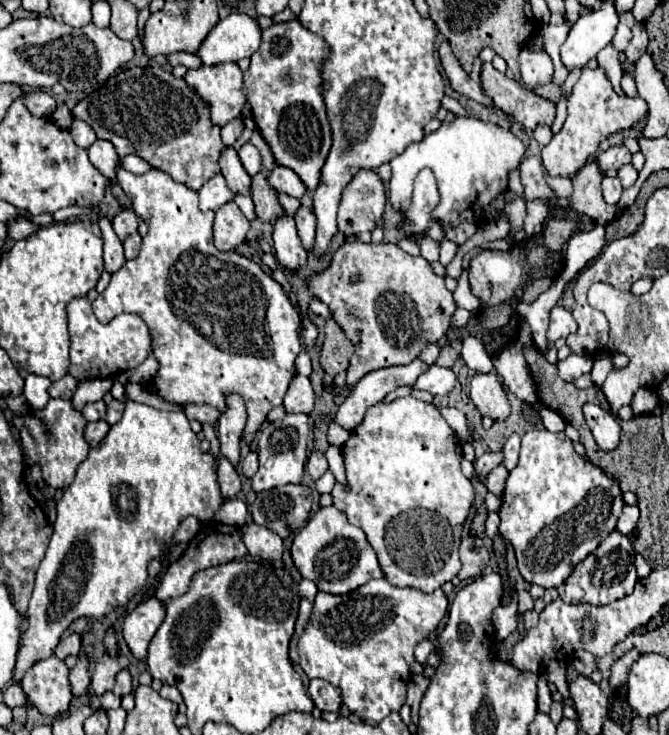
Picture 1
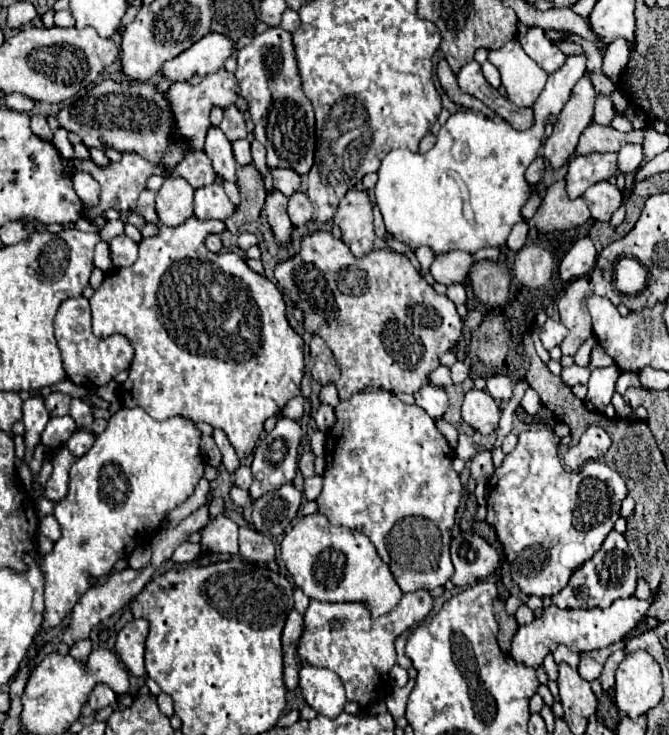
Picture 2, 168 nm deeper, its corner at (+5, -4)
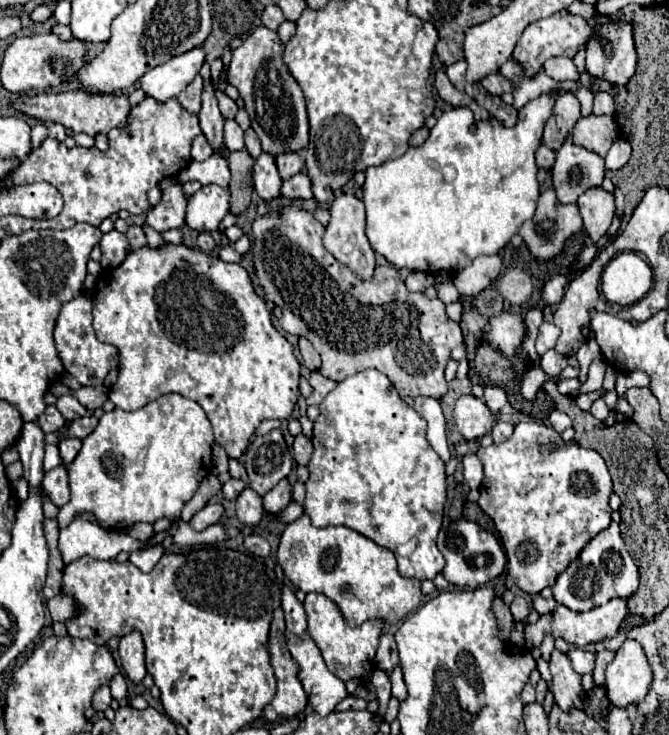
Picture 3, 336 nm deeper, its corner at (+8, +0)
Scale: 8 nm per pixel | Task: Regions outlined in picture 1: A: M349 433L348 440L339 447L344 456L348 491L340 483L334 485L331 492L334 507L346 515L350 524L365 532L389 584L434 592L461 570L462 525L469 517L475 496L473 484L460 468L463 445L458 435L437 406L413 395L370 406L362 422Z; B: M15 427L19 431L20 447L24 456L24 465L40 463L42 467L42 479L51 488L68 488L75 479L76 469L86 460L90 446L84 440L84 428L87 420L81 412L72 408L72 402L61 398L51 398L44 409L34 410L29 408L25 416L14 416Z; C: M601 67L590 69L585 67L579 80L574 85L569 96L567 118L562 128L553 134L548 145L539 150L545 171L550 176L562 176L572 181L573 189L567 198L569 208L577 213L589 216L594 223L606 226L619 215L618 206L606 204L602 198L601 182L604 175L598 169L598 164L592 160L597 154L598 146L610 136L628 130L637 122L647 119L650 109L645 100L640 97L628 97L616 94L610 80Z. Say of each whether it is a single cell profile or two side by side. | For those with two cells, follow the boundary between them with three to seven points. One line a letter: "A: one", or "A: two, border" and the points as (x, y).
A: one
B: one
C: two, border (591, 160), (580, 169), (570, 178)

